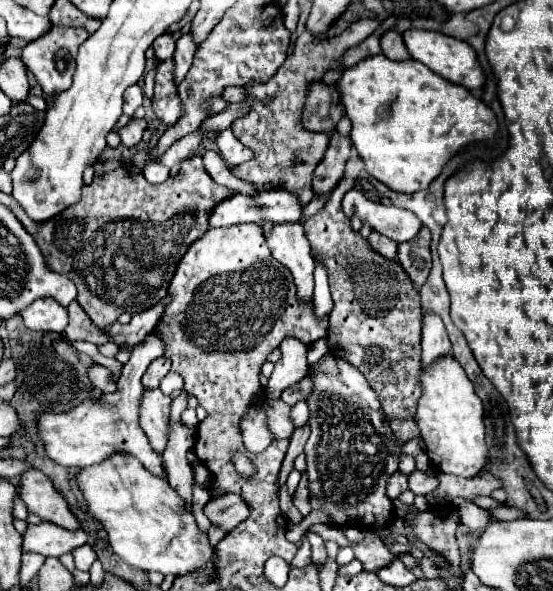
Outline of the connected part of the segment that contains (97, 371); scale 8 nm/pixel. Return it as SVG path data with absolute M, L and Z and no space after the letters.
M94 364L94 366L90 366L90 380L92 380L92 384L96 386L96 390L100 392L100 394L110 394L110 392L116 392L116 384L114 384L114 380L112 380L112 372L108 370L108 368L104 368L104 366L100 366L100 364Z

